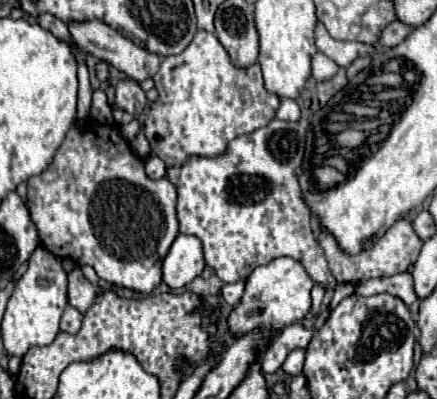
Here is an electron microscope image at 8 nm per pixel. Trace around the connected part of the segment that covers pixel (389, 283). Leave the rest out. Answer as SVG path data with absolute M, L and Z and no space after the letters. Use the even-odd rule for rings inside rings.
M409 271L391 275L391 277L361 281L355 285L355 293L365 295L365 297L377 295L377 293L391 293L391 295L403 299L405 305L411 305L417 299L415 291L413 291L413 277Z

